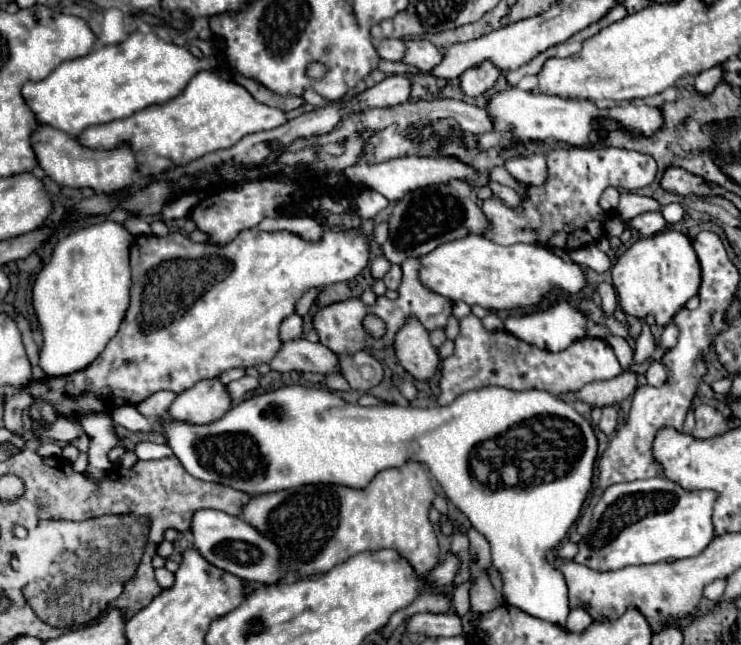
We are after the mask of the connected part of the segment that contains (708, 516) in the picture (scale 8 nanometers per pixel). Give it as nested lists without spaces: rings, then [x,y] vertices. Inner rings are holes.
[[[647,478],[647,480],[609,486],[593,510],[593,528],[579,542],[579,552],[573,560],[591,570],[607,572],[607,570],[619,570],[623,566],[665,562],[667,558],[679,560],[679,558],[697,556],[715,538],[715,528],[713,528],[715,500],[717,494],[713,490],[683,490],[677,482],[671,482],[667,478]]]

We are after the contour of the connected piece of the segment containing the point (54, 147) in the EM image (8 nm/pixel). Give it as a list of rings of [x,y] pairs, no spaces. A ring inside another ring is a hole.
[[[39,126],[39,130],[33,134],[33,150],[37,154],[39,166],[61,186],[93,188],[95,192],[109,194],[131,186],[133,176],[137,174],[137,156],[131,146],[123,144],[113,150],[93,150],[83,146],[77,138],[51,126]]]

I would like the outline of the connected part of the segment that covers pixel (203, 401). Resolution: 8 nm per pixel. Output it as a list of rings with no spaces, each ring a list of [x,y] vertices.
[[[205,378],[181,392],[163,418],[191,424],[209,424],[219,420],[229,408],[231,396],[227,394],[227,386],[219,378]]]

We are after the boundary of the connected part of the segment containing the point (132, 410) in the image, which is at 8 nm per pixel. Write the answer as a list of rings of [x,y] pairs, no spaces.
[[[133,404],[119,406],[119,408],[115,408],[111,414],[113,414],[115,424],[121,424],[121,426],[125,426],[125,428],[131,430],[131,432],[145,432],[145,430],[155,428],[155,424],[149,422],[143,414],[139,414]]]

